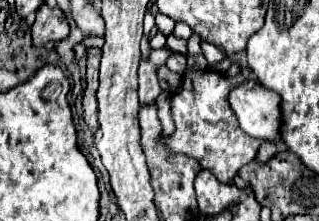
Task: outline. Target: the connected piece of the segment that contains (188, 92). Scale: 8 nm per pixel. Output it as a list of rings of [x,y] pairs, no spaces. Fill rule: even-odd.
[[[186,71],[182,89],[172,95],[172,119],[174,119],[174,133],[162,135],[160,141],[170,153],[184,153],[194,157],[202,169],[212,171],[218,181],[228,183],[246,163],[254,161],[260,145],[264,141],[244,135],[238,127],[238,119],[228,105],[228,94],[232,87],[242,83],[245,77],[238,73],[233,77],[223,76],[215,71]]]

